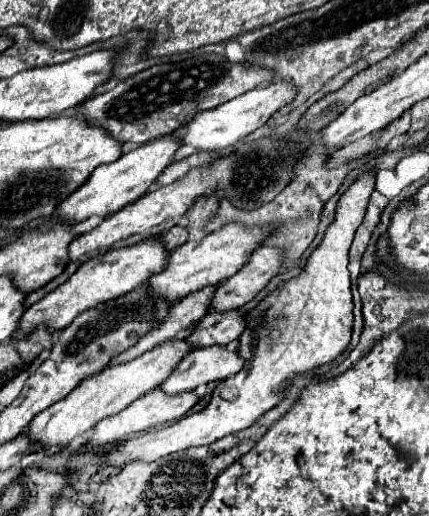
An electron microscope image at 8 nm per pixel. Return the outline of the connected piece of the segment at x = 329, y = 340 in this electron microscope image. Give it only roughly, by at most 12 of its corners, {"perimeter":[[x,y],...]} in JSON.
{"perimeter":[[376,168],[340,196],[302,272],[244,312],[240,372],[200,412],[104,462],[256,424],[292,378],[350,344],[348,250]]}

